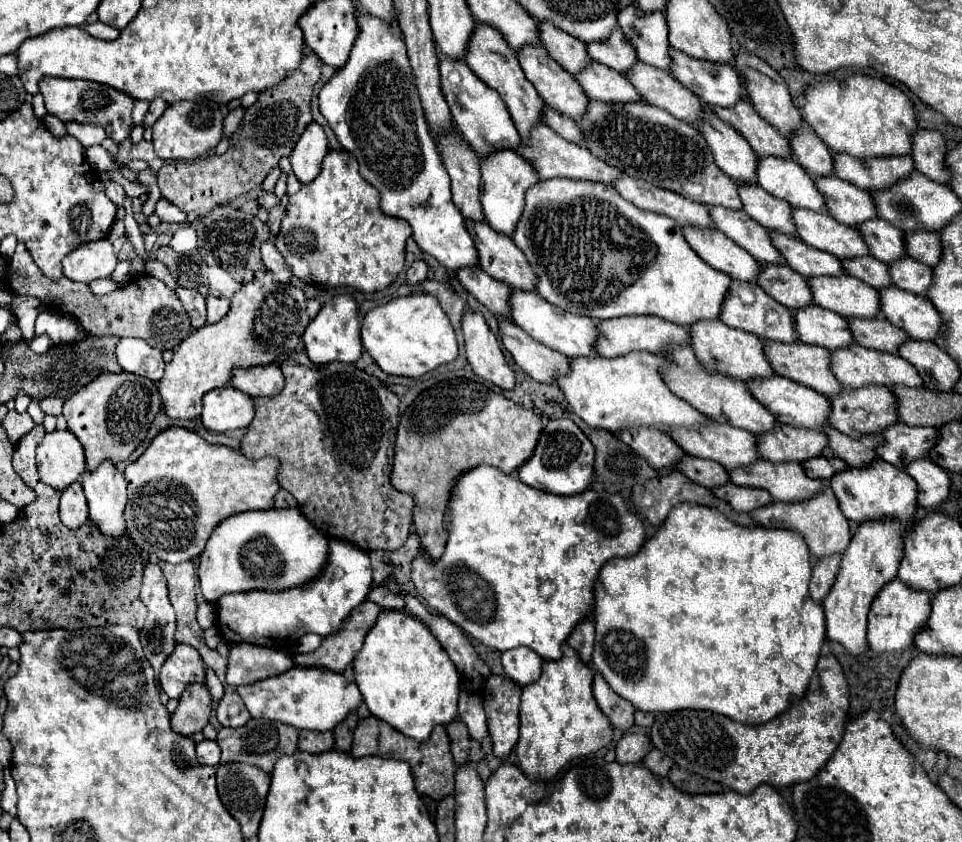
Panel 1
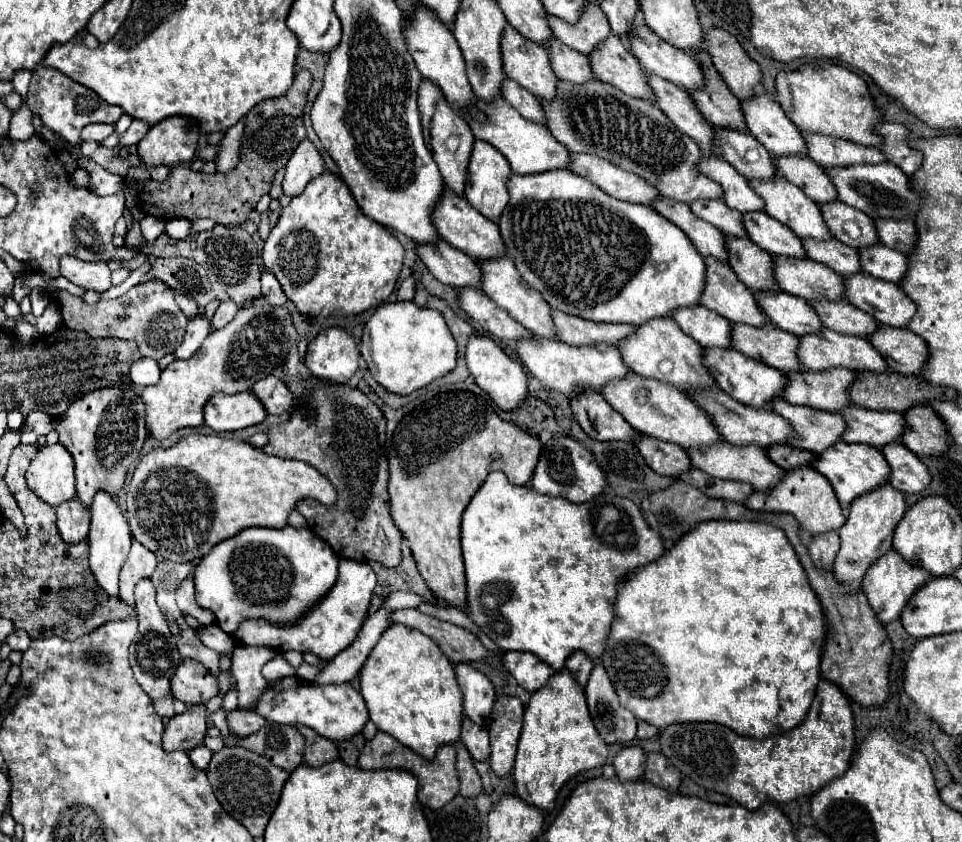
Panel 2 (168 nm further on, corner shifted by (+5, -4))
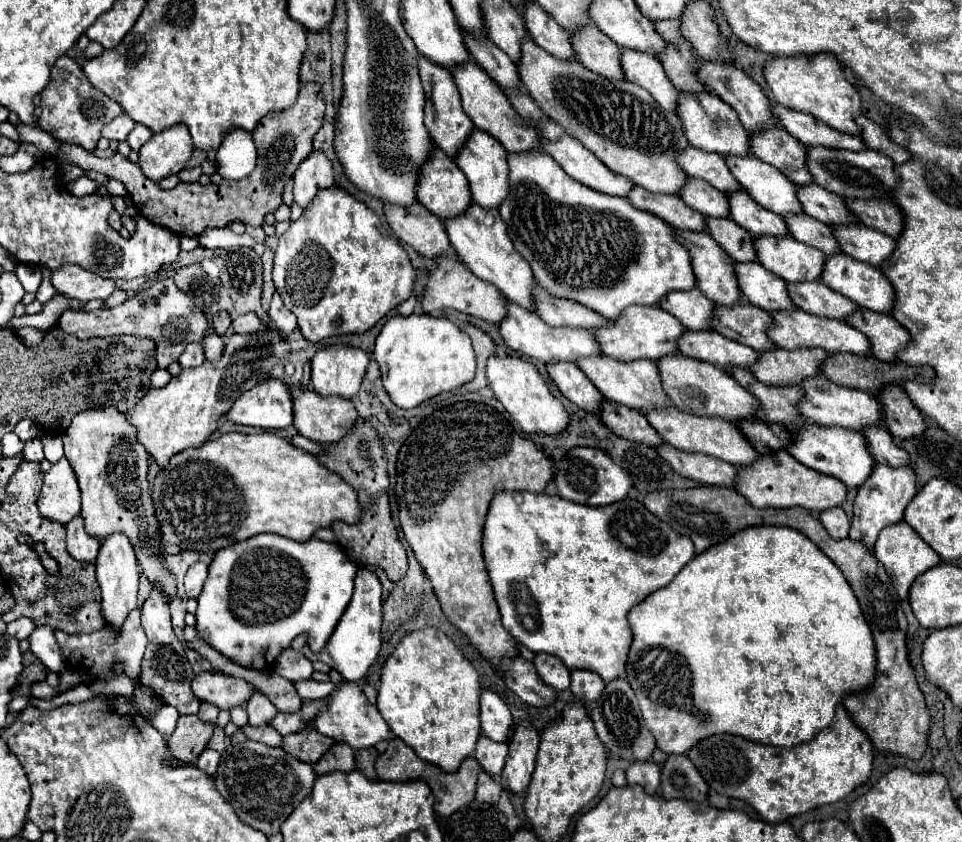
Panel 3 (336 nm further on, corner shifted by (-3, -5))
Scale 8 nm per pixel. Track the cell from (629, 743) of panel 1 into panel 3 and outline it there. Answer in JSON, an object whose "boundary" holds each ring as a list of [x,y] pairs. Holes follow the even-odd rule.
{"boundary":[[[652,761],[632,763],[626,771],[628,785],[642,785],[648,795],[654,795],[660,785],[660,767]]]}

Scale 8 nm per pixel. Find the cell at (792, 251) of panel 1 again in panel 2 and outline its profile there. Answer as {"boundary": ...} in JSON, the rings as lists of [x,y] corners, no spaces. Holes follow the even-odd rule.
{"boundary":[[[766,212],[756,214],[742,214],[744,228],[754,244],[762,250],[770,252],[772,256],[786,256],[786,258],[806,258],[806,250],[802,240],[778,220],[768,216]]]}

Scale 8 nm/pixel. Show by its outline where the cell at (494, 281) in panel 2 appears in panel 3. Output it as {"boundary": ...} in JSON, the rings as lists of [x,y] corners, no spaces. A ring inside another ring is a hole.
{"boundary":[[[472,203],[466,213],[444,219],[444,227],[446,227],[452,249],[458,253],[458,257],[466,263],[466,267],[474,275],[496,285],[496,289],[506,299],[526,309],[534,309],[534,303],[532,303],[534,277],[532,277],[530,265],[526,263],[526,259],[522,259],[522,255],[518,255],[518,251],[514,251],[514,245],[510,243],[510,237],[506,235],[506,223],[502,223],[498,209],[484,209]]]}

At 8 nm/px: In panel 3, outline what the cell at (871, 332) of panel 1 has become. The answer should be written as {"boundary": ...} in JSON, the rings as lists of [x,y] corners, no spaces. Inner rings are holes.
{"boundary":[[[802,281],[802,283],[788,283],[788,297],[792,303],[812,315],[830,317],[830,319],[846,319],[846,315],[858,309],[856,303],[846,299],[844,295],[832,291],[822,281]]]}

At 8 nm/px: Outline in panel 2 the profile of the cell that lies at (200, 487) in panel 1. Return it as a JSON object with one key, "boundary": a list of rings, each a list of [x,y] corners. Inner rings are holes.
{"boundary":[[[190,434],[178,438],[170,448],[154,448],[136,466],[126,494],[126,520],[130,524],[134,540],[146,546],[150,552],[164,556],[172,562],[192,562],[210,552],[210,548],[242,528],[248,526],[268,526],[282,528],[290,510],[300,498],[316,498],[322,504],[334,504],[336,490],[316,468],[298,460],[284,460],[278,456],[268,456],[262,450],[250,446],[248,442]]]}

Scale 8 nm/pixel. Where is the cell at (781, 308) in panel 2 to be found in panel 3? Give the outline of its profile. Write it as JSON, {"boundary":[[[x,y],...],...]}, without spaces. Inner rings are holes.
{"boundary":[[[734,261],[734,273],[742,295],[766,311],[794,309],[786,295],[786,281],[764,269],[760,263],[738,263]]]}

